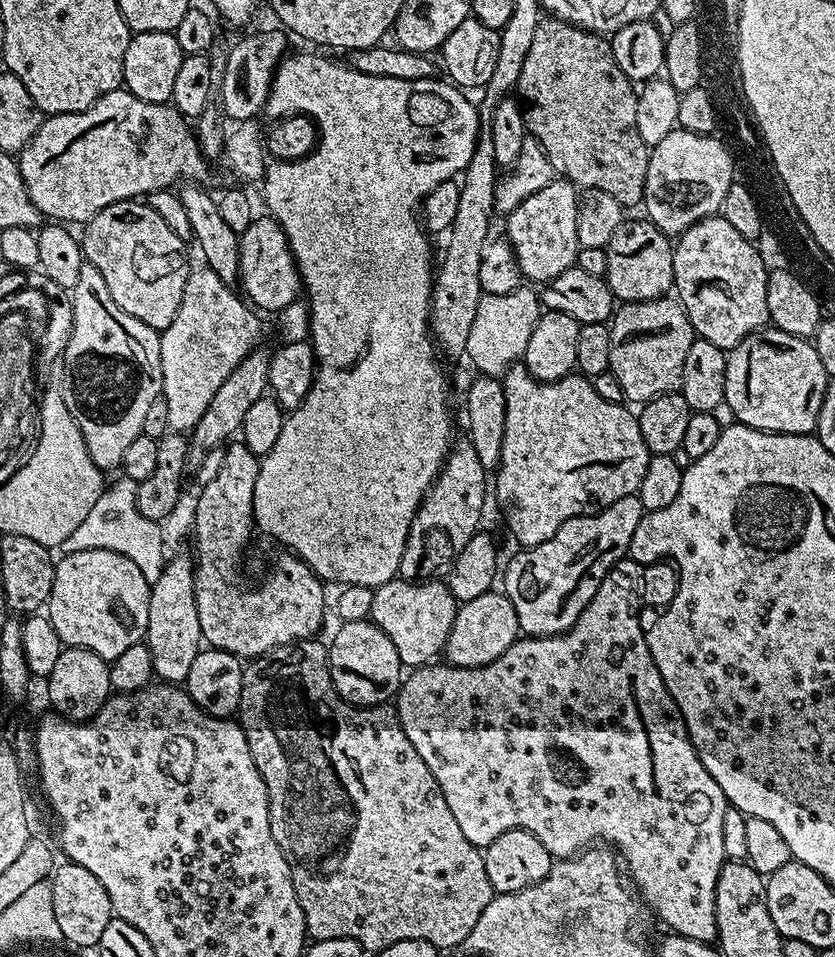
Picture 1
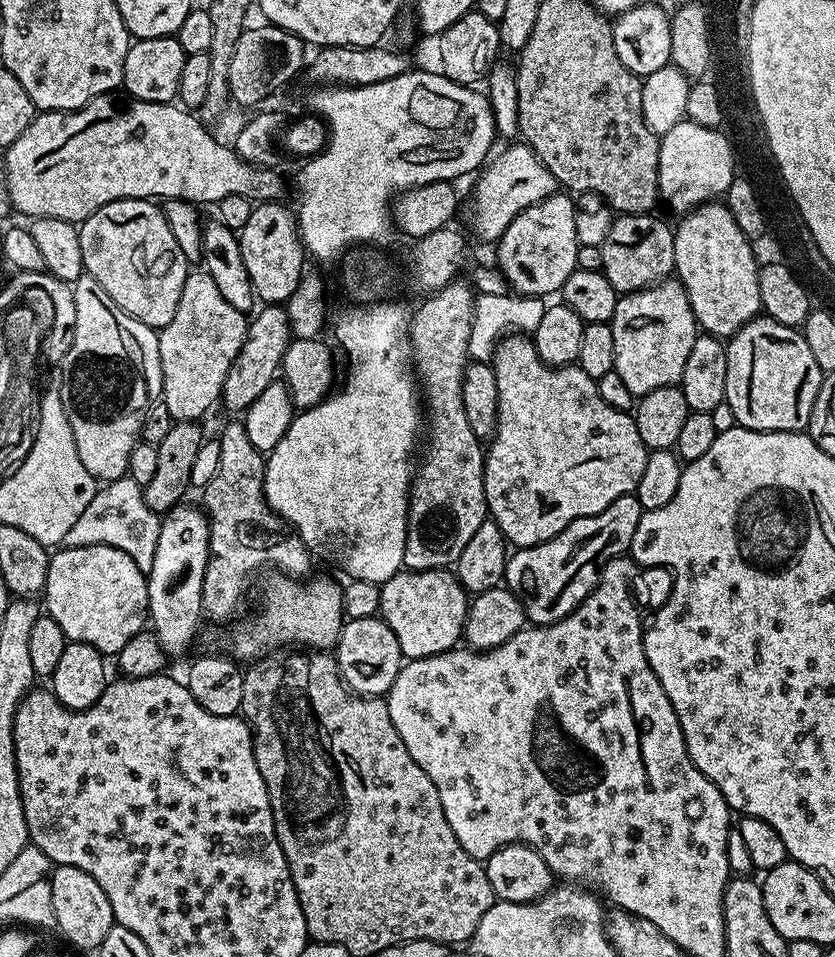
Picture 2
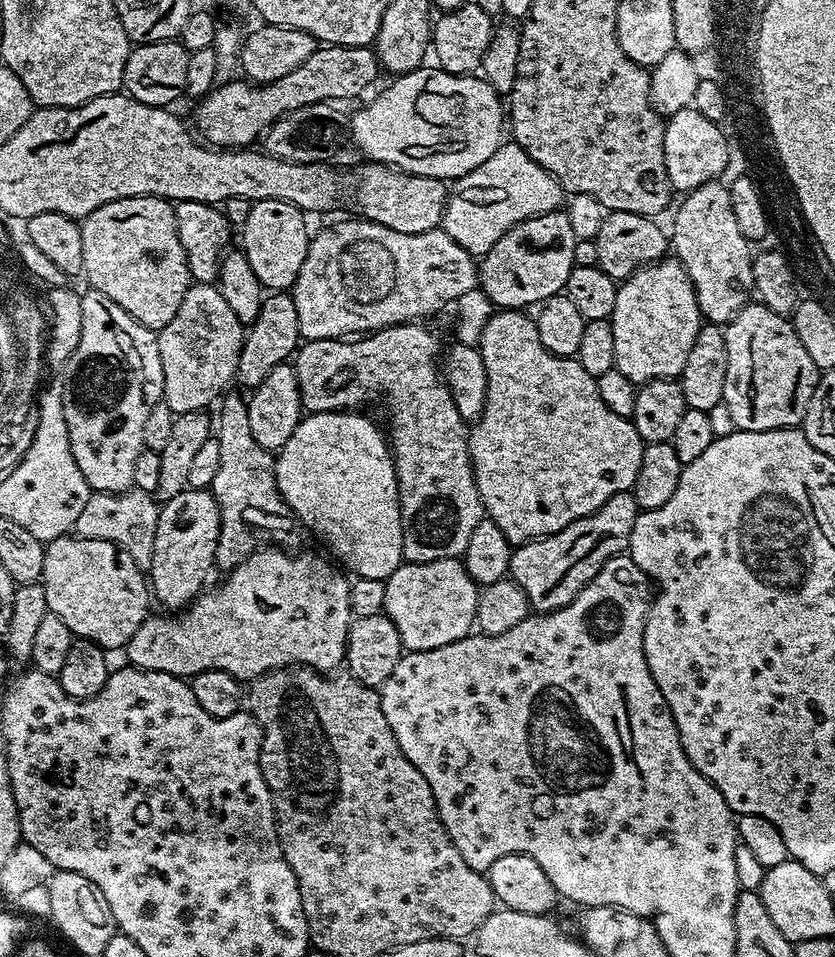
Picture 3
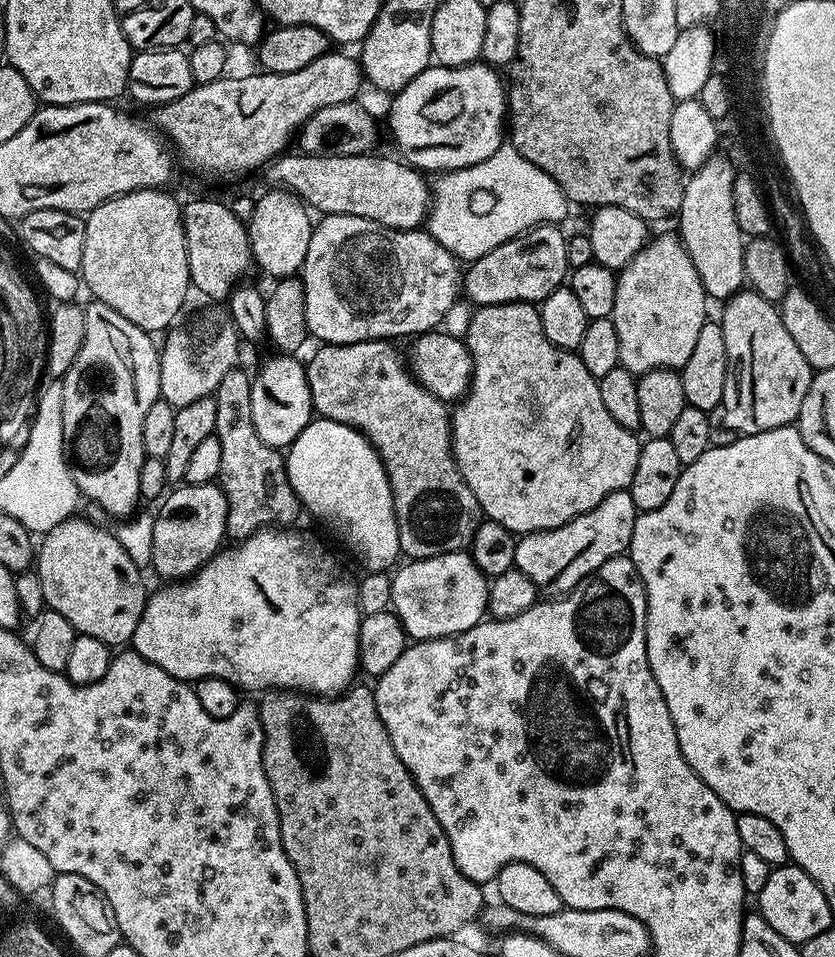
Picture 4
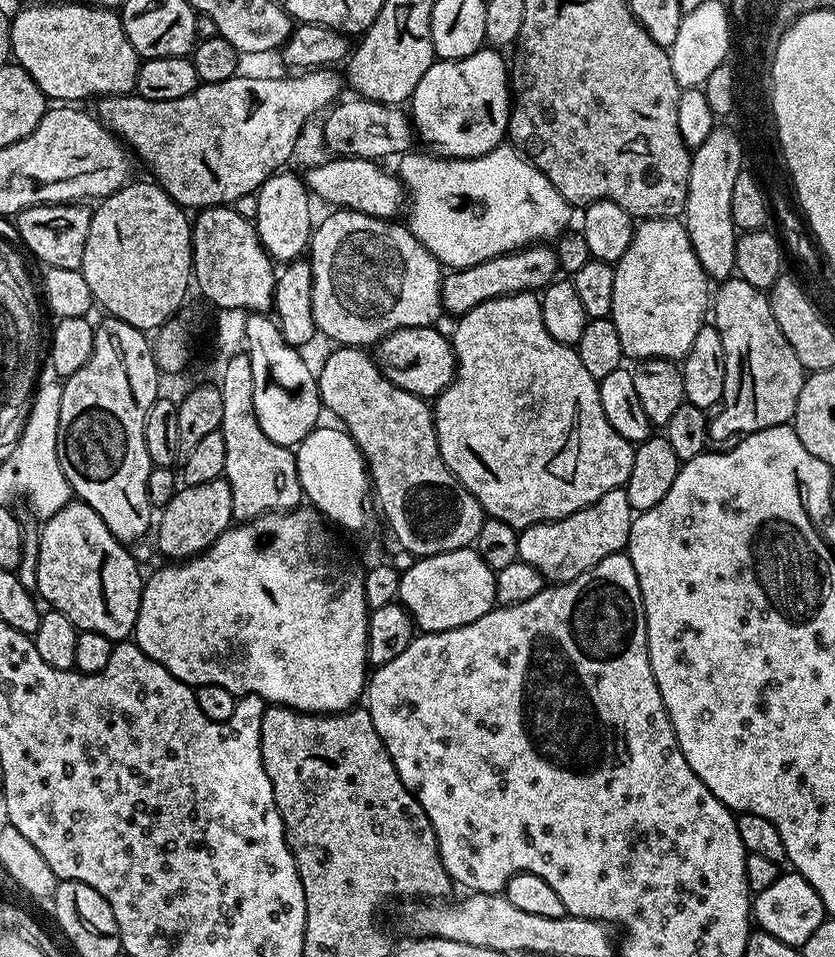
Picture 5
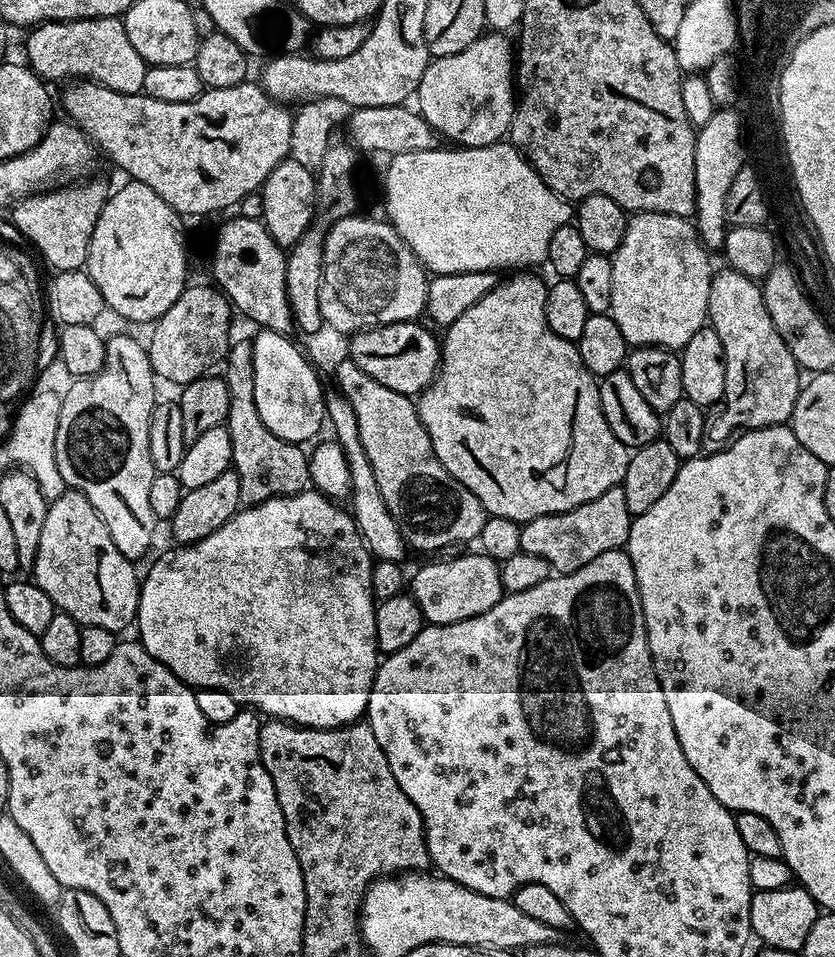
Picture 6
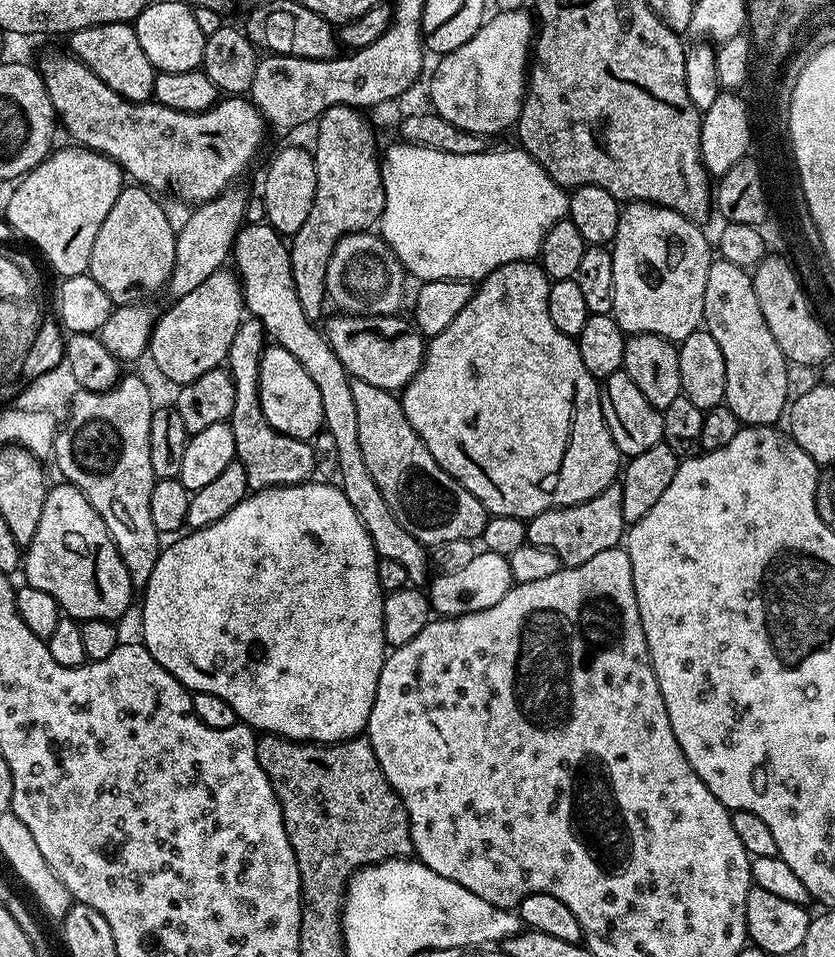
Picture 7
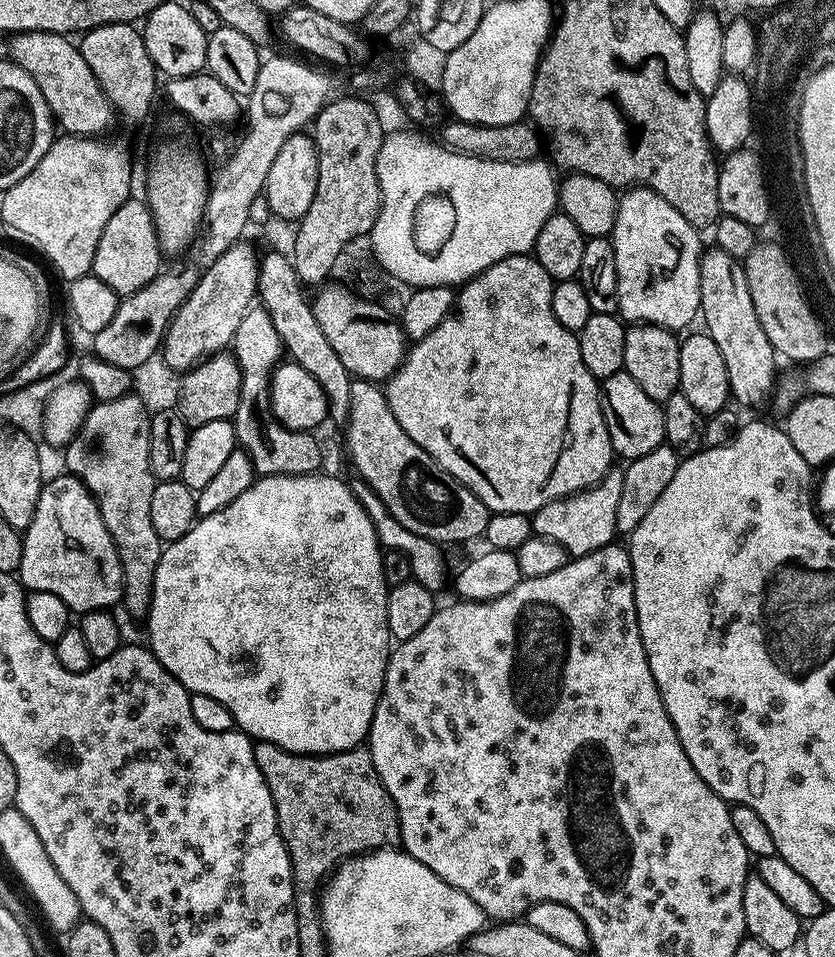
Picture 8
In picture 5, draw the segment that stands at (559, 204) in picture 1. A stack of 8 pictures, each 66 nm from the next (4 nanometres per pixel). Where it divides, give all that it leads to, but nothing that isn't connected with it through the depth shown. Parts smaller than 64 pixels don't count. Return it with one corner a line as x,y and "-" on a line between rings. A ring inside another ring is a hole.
537,242
526,248
518,248
514,252
502,254
498,258
478,262
478,266
449,271
440,284
441,309
447,315
459,318
465,316
470,310
474,310
474,306
490,298
509,296
515,292
543,290
557,279
559,267
555,247

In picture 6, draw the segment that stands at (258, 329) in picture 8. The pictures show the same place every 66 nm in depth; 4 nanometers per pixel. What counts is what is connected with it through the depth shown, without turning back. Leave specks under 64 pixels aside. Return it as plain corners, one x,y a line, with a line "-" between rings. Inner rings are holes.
237,339
231,345
223,361
223,368
222,378
230,390
230,410
226,427
230,430
232,468
238,474
241,505
261,504
270,498
293,496
296,492
305,491
310,484
309,453
301,445
278,438
263,425
254,400
252,345
247,339

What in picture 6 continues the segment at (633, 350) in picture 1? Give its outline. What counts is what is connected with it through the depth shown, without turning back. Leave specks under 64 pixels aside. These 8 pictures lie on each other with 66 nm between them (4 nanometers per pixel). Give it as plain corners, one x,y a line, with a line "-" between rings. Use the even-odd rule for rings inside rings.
637,212
628,216
626,234
622,234
618,250
611,253
614,294
610,315
614,322
618,322
618,330
622,330
622,338
626,338
629,346
683,350
686,342
690,342
690,338
694,338
694,334
705,327
710,282
714,275
714,268
708,265
708,256
709,249
700,241
700,233
691,219
657,212

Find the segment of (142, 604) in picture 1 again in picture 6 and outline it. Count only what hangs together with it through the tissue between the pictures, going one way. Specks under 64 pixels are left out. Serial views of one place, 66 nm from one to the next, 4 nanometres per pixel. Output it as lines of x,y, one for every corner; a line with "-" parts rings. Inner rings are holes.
65,490
57,500
48,505
46,522
42,522
42,539
38,542
36,565
32,567
31,575
34,582
56,604
57,609
70,618
74,618
82,626
102,626
102,630
123,633
124,620
131,621
140,605
141,577
136,577
137,565
127,560
114,546
114,538
110,538
110,530
106,530
106,522
90,506
90,502
80,492

